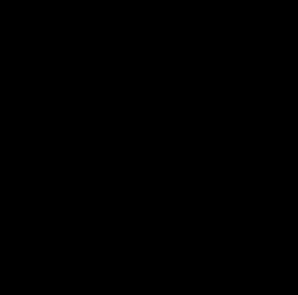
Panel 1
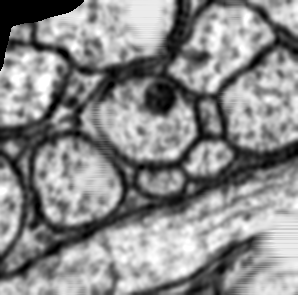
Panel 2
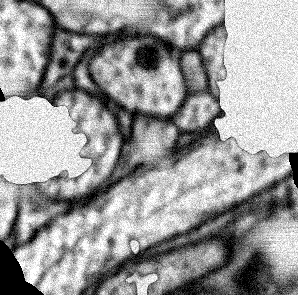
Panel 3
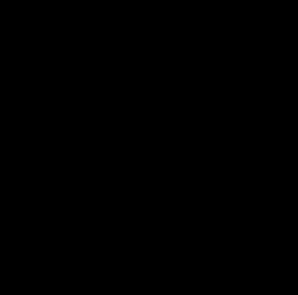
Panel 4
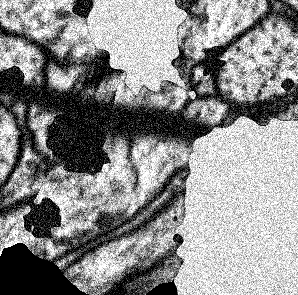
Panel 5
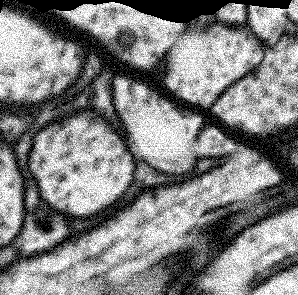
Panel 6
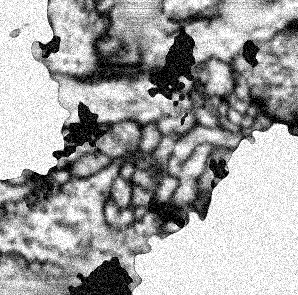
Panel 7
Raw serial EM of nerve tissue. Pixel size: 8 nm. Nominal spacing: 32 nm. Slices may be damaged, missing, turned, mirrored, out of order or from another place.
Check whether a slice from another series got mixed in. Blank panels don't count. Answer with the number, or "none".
7

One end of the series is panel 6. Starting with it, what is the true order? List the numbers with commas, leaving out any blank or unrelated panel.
6, 5, 2, 3

